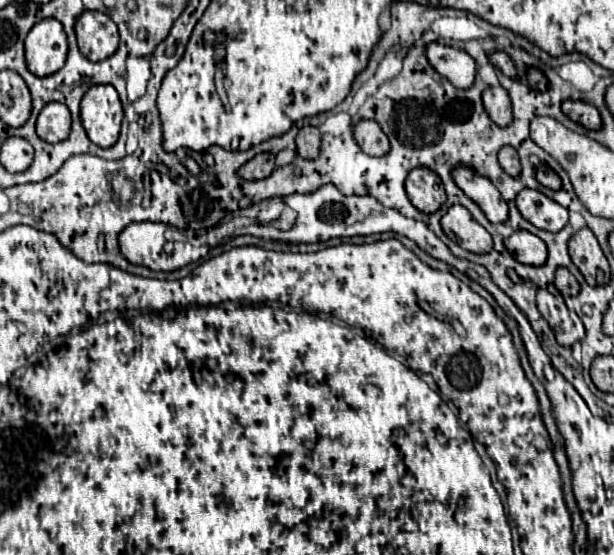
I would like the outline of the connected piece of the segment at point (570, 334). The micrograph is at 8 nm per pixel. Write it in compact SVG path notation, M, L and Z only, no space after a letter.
M543 288L537 290L537 308L539 308L541 316L549 322L549 326L555 332L555 338L561 346L573 346L575 342L585 338L583 322L577 320L577 326L575 326L565 302L555 298L553 294L549 294Z

